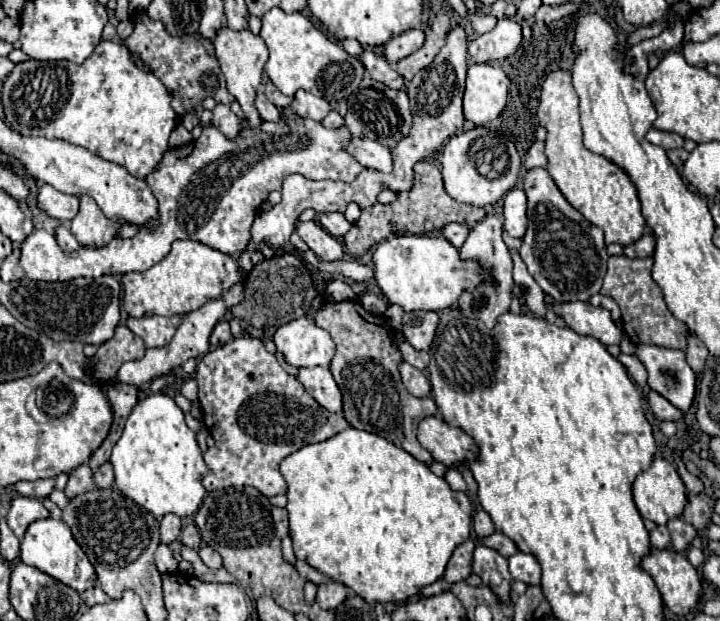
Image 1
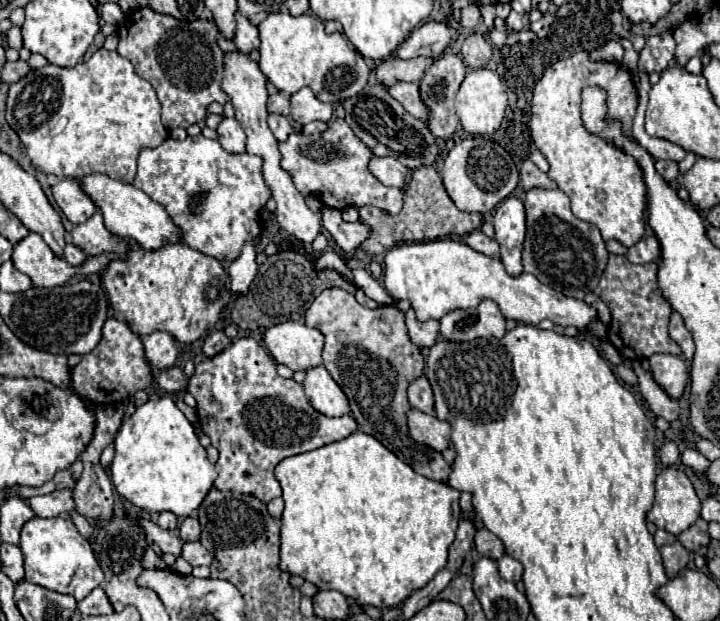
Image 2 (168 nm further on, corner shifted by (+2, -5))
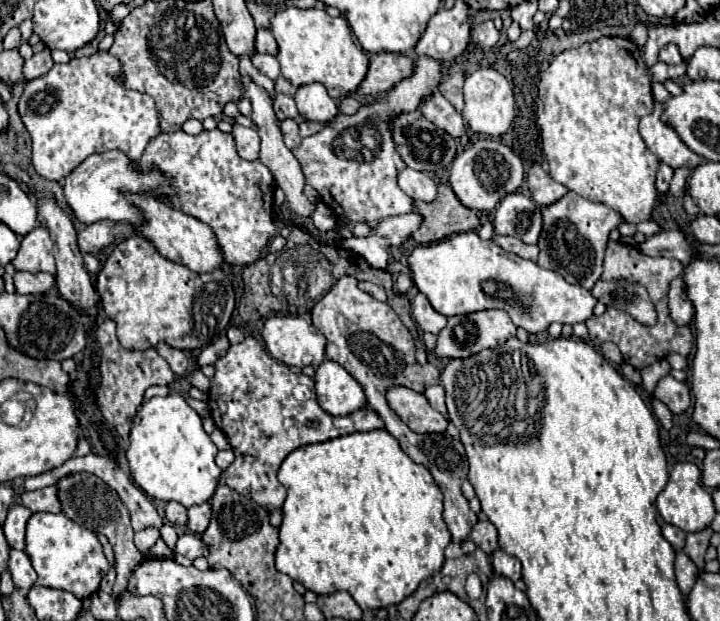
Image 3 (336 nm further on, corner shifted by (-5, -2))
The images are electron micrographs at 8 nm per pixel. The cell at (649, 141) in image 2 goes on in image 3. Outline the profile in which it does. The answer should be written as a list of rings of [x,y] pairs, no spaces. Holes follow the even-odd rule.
[[[655,103],[653,113],[641,119],[639,133],[647,143],[647,147],[657,155],[661,163],[667,163],[673,169],[679,169],[679,167],[695,169],[697,165],[701,165],[703,159],[681,141],[681,137],[671,125],[663,123],[661,113],[663,113],[663,105]]]

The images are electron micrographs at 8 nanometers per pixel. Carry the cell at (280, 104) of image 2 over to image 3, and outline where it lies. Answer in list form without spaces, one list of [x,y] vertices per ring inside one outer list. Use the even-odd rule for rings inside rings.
[[[277,93],[275,99],[273,99],[273,107],[275,107],[275,115],[277,115],[279,121],[283,121],[283,119],[299,119],[295,101],[293,101],[293,97],[289,97],[289,95]]]

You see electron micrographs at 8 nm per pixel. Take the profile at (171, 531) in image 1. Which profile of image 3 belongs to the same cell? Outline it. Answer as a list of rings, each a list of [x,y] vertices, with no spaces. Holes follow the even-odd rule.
[[[169,501],[167,503],[165,517],[173,525],[187,525],[187,509],[181,503],[177,503],[177,501]]]

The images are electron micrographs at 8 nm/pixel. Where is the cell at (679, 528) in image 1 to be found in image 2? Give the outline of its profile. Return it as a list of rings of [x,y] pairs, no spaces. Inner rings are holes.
[[[676,540],[674,544],[666,544],[660,548],[660,554],[662,554],[662,560],[664,560],[664,568],[666,568],[666,574],[672,578],[678,570],[686,568],[688,566],[688,560],[690,560],[690,552]]]

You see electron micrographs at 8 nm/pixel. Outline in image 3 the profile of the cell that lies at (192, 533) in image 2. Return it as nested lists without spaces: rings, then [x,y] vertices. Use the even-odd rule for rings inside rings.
[[[205,501],[205,503],[201,503],[201,505],[193,505],[191,509],[189,509],[189,529],[193,531],[193,533],[203,533],[205,529],[207,529],[207,525],[209,525],[209,519],[211,519],[211,503],[209,501]]]

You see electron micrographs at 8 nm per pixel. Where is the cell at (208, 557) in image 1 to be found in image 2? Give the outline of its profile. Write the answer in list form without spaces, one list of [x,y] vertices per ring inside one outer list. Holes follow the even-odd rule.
[[[186,542],[182,548],[182,558],[192,566],[210,566],[212,554],[200,542]]]

